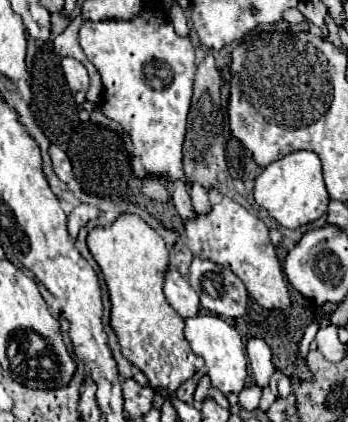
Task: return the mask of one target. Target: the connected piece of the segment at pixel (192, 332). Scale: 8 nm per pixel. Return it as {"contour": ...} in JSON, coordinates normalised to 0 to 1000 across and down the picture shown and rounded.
{"contour":[[[572,744],[560,754],[532,758],[532,801],[543,806],[560,839],[589,848],[595,886],[606,891],[606,905],[624,924],[652,934],[687,934],[704,919],[710,900],[710,844],[698,825],[698,806],[681,791],[675,777],[664,777],[641,754],[618,744]]]}

